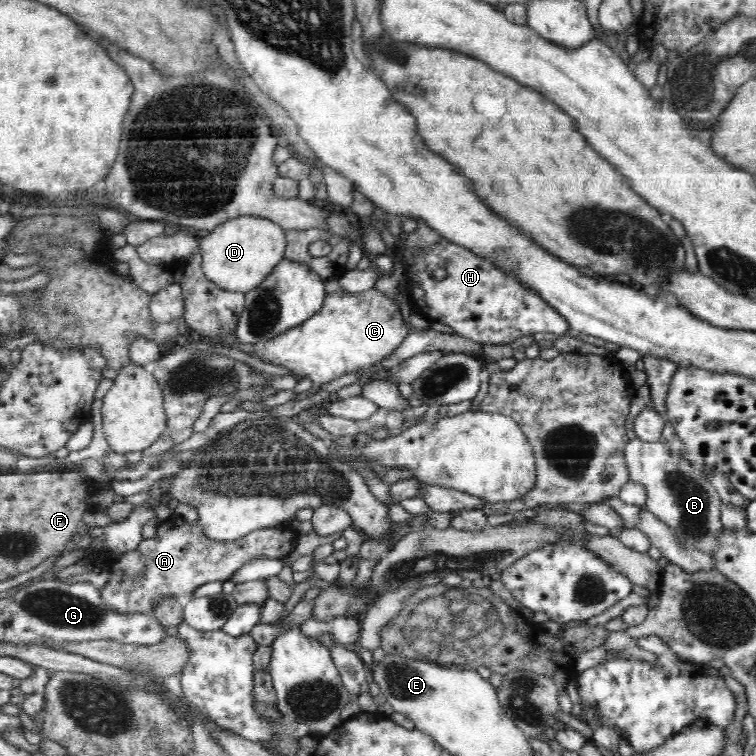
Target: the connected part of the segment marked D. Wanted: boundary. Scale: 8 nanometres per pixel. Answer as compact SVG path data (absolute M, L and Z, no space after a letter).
M257 214L231 217L200 239L200 257L204 274L218 287L246 294L259 285L284 259L286 232L269 217Z

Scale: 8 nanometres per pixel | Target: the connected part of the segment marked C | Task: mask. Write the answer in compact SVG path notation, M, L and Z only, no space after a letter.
M375 287L359 293L349 293L341 288L327 293L322 308L295 328L254 344L234 342L238 350L264 362L282 365L301 377L309 377L315 387L319 387L343 374L369 369L396 350L409 335L400 312L398 302Z

